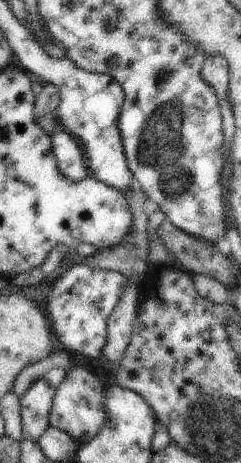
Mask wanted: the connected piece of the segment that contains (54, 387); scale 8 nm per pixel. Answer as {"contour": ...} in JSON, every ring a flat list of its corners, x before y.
{"contour":[[58,368,49,371,39,379,20,400,21,426,24,440,37,442,48,429,50,410,58,391,68,372]]}

